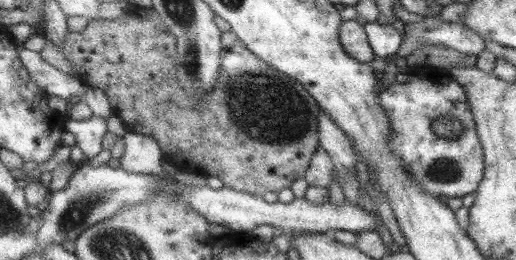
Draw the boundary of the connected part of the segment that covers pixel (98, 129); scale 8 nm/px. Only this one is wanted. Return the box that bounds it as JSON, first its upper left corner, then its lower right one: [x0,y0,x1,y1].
[63,117,107,160]

